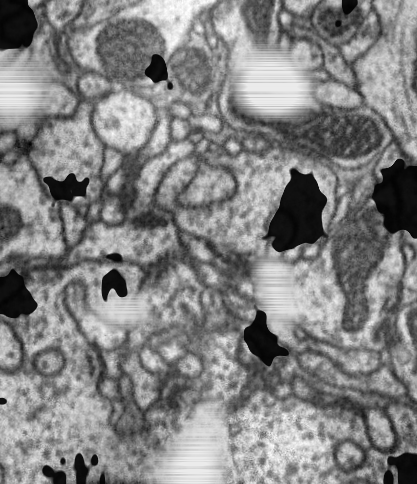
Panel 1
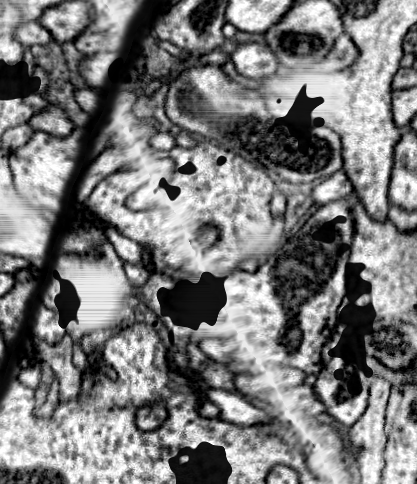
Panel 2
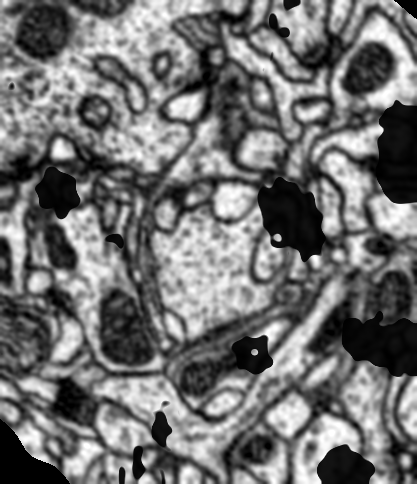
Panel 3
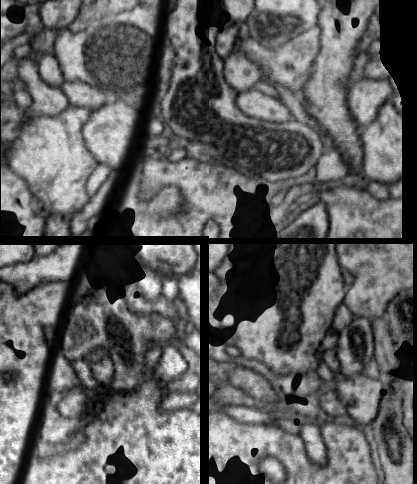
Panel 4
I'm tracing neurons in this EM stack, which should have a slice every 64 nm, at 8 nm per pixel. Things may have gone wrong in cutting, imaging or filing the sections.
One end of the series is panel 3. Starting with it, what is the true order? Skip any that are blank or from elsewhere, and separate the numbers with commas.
3, 2, 1, 4

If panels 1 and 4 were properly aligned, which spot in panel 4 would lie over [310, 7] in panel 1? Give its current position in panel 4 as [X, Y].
[243, 18]

